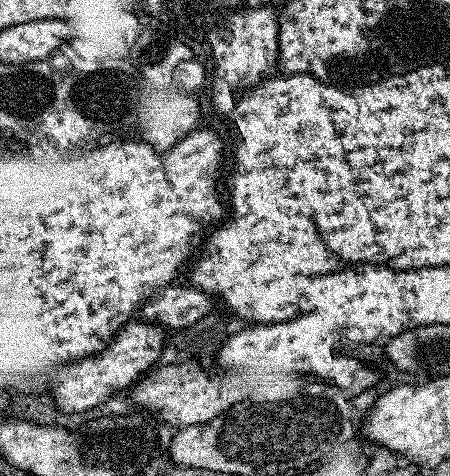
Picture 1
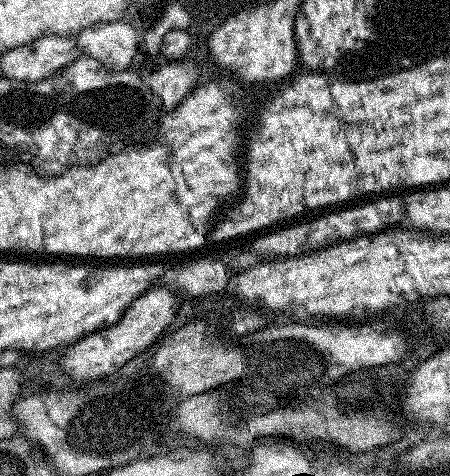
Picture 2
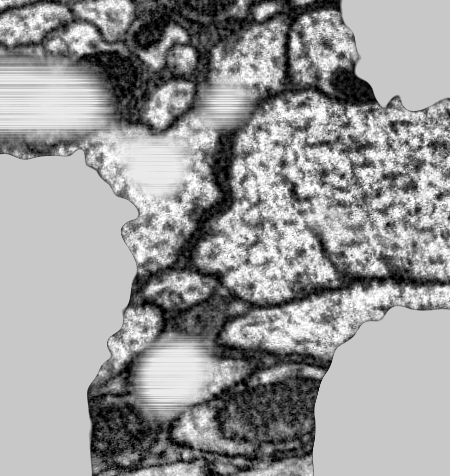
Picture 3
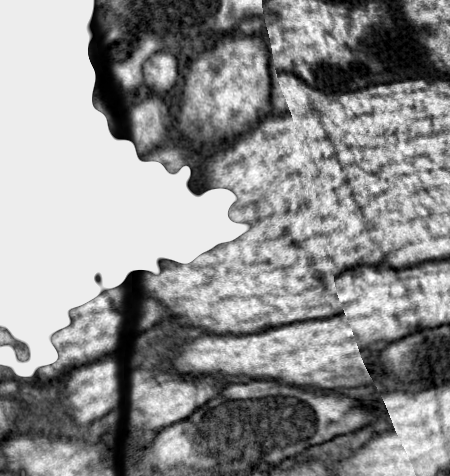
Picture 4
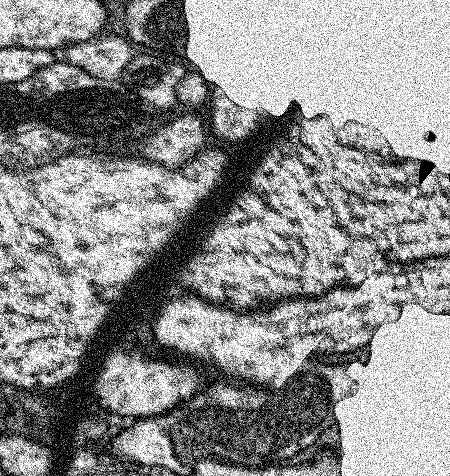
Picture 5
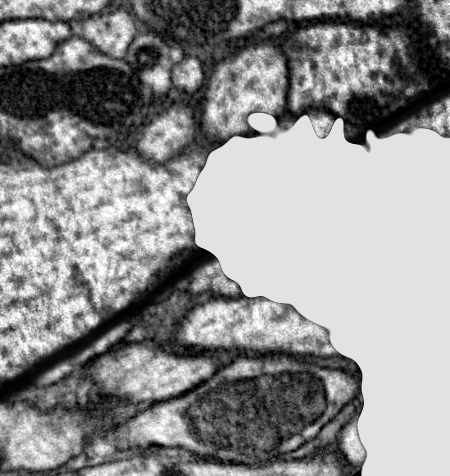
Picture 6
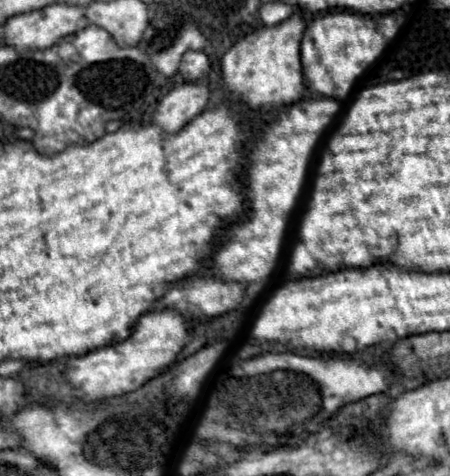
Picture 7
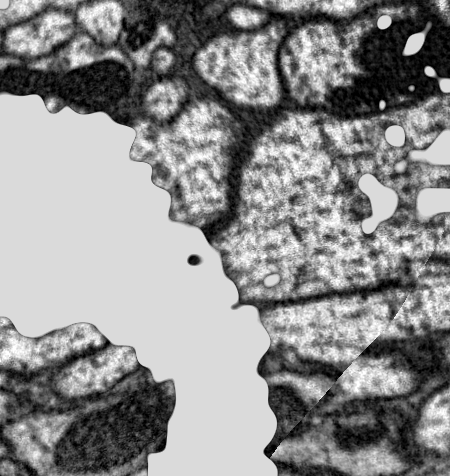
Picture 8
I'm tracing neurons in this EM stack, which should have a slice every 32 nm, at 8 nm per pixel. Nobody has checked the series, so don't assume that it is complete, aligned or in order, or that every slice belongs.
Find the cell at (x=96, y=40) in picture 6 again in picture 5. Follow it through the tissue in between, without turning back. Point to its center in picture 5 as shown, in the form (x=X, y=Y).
(x=105, y=57)

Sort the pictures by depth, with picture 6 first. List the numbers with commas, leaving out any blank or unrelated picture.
6, 5, 4, 1, 3, 7, 2, 8

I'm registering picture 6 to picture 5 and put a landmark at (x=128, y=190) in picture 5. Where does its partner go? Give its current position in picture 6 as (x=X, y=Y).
(x=124, y=184)

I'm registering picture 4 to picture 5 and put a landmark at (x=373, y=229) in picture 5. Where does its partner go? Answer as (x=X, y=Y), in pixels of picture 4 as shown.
(x=385, y=203)

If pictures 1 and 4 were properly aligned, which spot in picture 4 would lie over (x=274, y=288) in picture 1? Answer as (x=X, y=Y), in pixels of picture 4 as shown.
(x=242, y=303)

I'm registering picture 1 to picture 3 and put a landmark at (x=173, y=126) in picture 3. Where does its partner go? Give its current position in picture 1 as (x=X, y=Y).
(x=180, y=142)

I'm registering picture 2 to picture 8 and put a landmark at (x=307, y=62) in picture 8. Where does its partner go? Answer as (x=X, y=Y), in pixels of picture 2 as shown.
(x=322, y=24)

